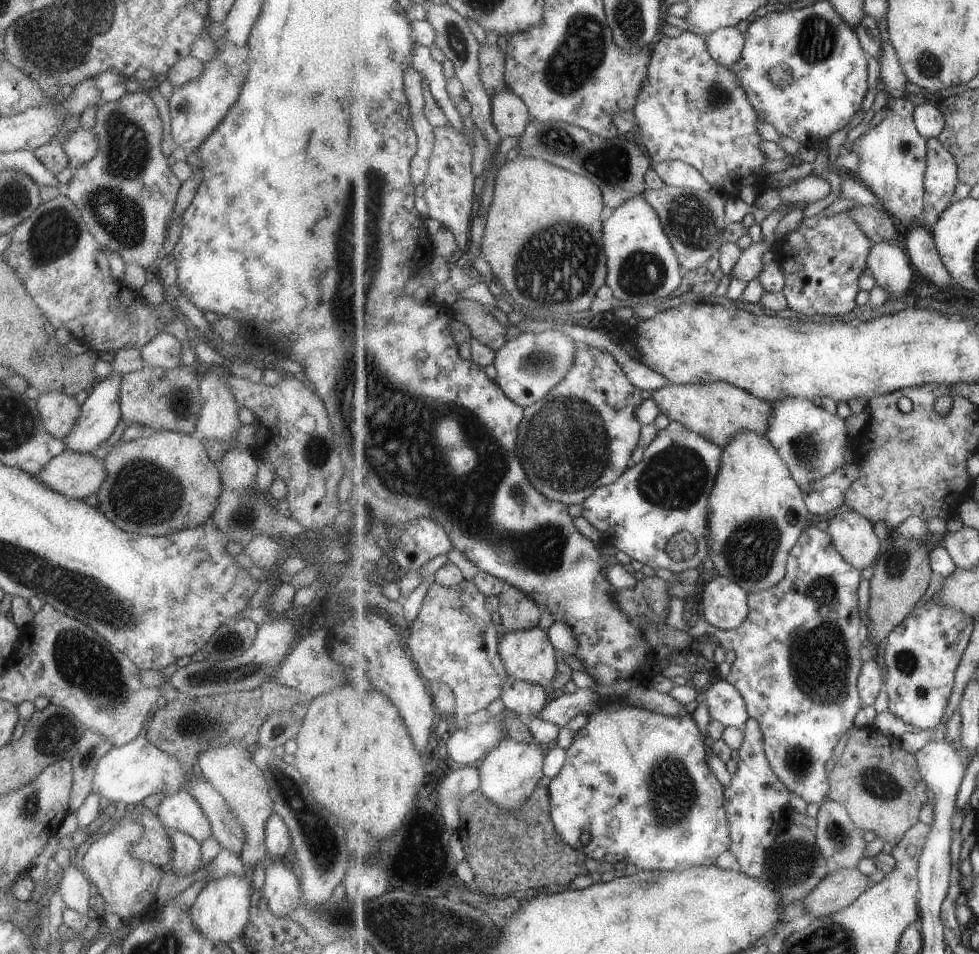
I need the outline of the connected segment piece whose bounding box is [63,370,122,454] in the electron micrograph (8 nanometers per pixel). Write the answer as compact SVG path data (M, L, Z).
M114 370L109 376L104 378L99 384L90 390L90 394L82 406L82 414L78 416L72 432L63 438L66 449L74 452L93 453L100 446L103 446L106 440L112 436L114 429L118 426L121 419L120 406L120 385L122 374L116 374Z

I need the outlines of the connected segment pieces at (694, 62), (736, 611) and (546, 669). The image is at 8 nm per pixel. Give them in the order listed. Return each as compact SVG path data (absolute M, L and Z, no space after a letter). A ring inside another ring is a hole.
M689 31L676 38L661 36L653 45L648 80L639 100L634 109L639 120L638 128L654 164L668 160L687 162L703 172L714 188L723 190L731 189L732 186L739 190L744 185L752 185L760 192L770 184L771 174L766 168L770 158L762 150L764 136L760 132L760 113L748 89L744 88L739 73L716 60L705 37Z
M720 574L705 584L701 614L719 629L740 628L751 615L749 594L742 584Z
M541 626L534 630L507 631L500 642L500 652L502 653L504 664L511 679L526 682L536 682L546 686L553 696L557 694L552 689L556 674L560 668L559 650L552 644L548 632Z

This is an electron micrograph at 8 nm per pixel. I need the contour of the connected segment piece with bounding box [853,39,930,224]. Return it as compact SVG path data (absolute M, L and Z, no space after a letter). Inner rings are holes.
M884 39L882 46L882 58L878 58L881 68L880 89L888 94L886 105L886 118L875 127L866 136L858 137L855 140L853 151L860 154L860 168L853 172L854 177L859 176L872 191L878 194L878 198L882 202L882 208L888 210L898 220L910 224L919 224L922 216L925 214L927 204L925 203L925 195L927 194L927 170L928 158L930 154L929 139L920 132L916 124L917 105L920 101L914 100L914 96L907 91L906 84L910 81L907 72L904 70L901 58L896 46L891 40Z

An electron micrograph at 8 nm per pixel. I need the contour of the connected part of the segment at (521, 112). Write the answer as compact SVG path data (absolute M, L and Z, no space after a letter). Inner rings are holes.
M509 87L493 98L493 117L503 139L522 137L533 119L527 101Z

